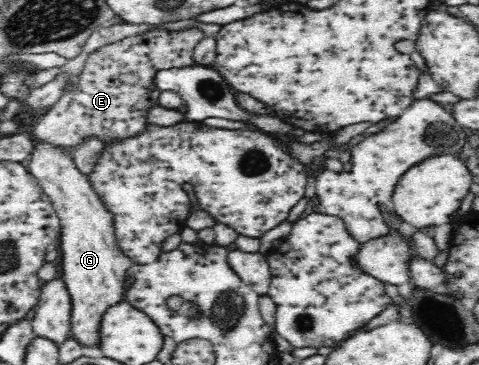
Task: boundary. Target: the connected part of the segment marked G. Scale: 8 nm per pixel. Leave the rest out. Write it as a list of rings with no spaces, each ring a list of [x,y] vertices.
[[[37,144],[28,166],[51,199],[61,221],[58,244],[63,252],[63,279],[72,297],[71,336],[81,346],[95,348],[102,342],[102,321],[107,310],[126,301],[129,272],[135,262],[119,248],[112,228],[112,216],[92,192],[86,175],[81,174],[68,157],[67,148]]]

